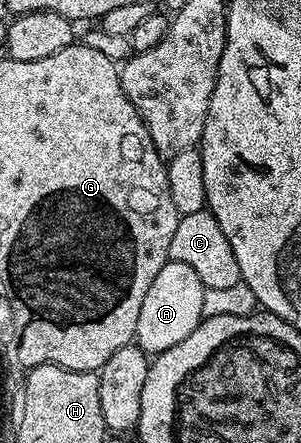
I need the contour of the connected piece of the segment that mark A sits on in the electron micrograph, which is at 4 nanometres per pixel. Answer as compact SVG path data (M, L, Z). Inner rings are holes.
M169 259L165 266L152 278L152 286L148 286L148 294L140 305L140 322L136 322L136 342L148 354L157 354L176 346L176 342L184 342L192 330L203 320L204 290L200 277L192 266L184 266L184 262Z

